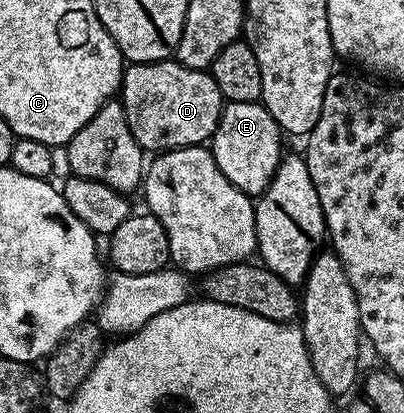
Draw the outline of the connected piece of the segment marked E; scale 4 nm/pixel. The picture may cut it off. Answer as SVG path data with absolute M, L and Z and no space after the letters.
M262 101L227 102L223 107L215 133L209 139L209 149L217 160L217 168L238 190L249 196L258 196L279 170L279 161L285 153L285 135L277 120L267 111Z

